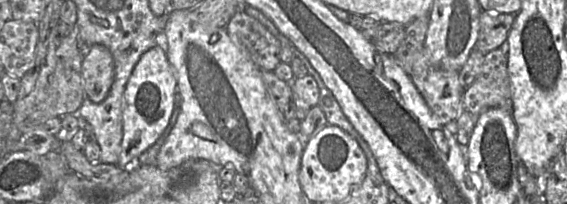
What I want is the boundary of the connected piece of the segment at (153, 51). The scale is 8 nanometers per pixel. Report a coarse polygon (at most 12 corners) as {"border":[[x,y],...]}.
{"border":[[165,34],[135,65],[123,95],[125,168],[166,129],[177,81]]}

